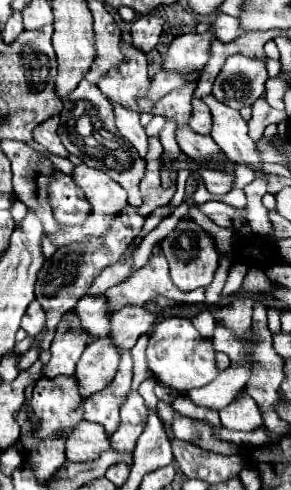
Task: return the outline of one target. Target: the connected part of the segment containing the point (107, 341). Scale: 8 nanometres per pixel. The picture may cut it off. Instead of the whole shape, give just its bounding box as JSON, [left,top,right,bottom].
[77,336,119,398]

